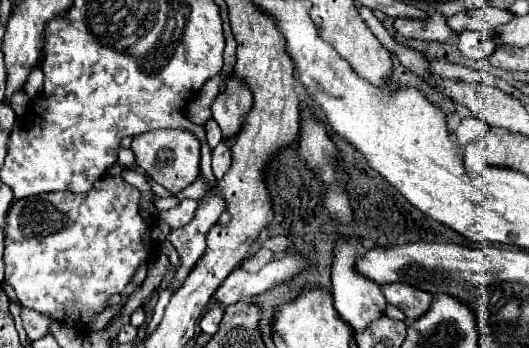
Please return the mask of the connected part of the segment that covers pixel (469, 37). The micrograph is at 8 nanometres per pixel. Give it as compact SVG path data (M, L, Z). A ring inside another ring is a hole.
M462 31L458 37L458 49L466 59L490 59L496 43L486 37L484 31Z

